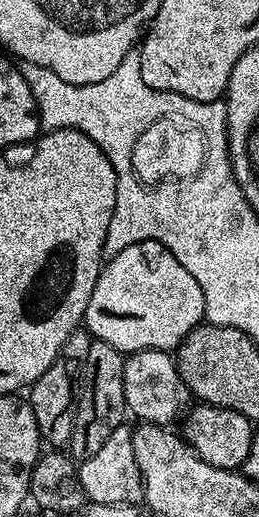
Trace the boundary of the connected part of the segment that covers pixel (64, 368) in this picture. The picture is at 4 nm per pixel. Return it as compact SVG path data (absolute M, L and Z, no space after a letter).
M78 329L70 333L58 357L54 357L54 365L50 365L50 369L46 369L46 373L42 373L42 377L38 377L38 381L34 381L27 392L29 395L26 395L26 401L34 411L34 421L40 430L40 438L47 446L49 443L49 448L64 449L72 442L72 430L76 424L78 384L84 373L86 353L90 353L92 341L93 338L87 330Z

